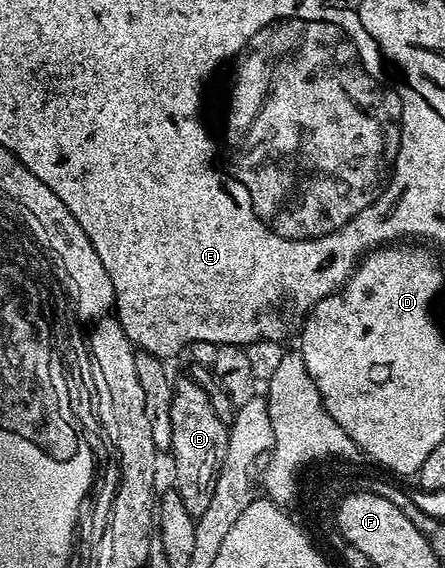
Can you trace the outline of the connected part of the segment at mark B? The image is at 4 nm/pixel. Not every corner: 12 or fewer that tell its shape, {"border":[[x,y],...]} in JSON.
{"border":[[176,379],[171,456],[183,508],[207,512],[229,429],[209,394]]}

